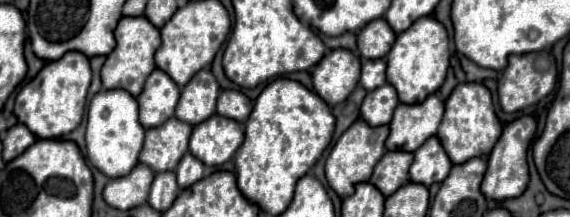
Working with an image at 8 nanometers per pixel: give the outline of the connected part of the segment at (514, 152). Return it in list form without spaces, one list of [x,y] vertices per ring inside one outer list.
[[[521,116],[521,118],[517,118],[505,126],[493,152],[489,154],[489,166],[487,166],[483,184],[481,184],[481,192],[485,198],[507,200],[507,198],[517,198],[525,192],[527,182],[529,182],[527,150],[529,150],[533,136],[535,136],[535,130],[537,130],[537,122],[533,120],[533,116]]]

